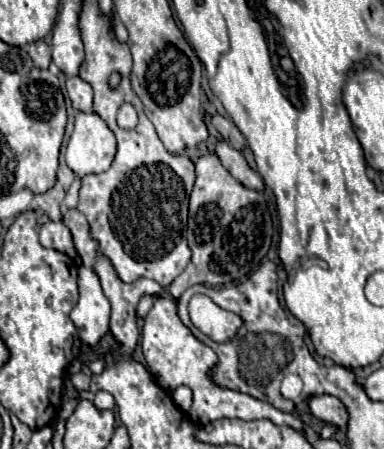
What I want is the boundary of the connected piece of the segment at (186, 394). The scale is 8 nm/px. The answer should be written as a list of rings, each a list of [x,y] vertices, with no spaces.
[[[178,387],[174,393],[172,393],[172,399],[176,403],[176,407],[180,407],[182,411],[188,411],[190,405],[192,405],[192,391],[188,387]]]

